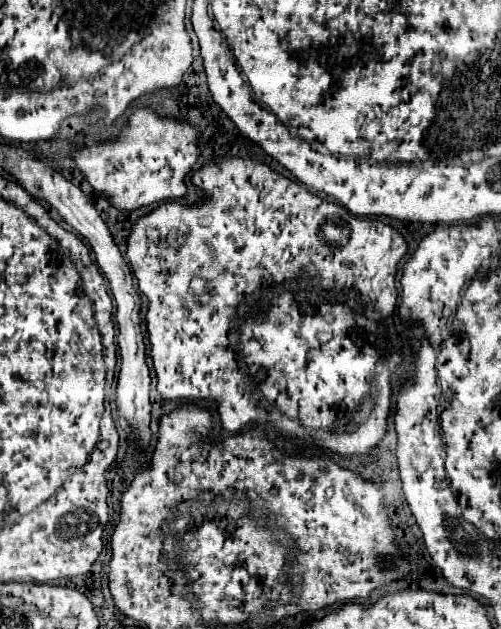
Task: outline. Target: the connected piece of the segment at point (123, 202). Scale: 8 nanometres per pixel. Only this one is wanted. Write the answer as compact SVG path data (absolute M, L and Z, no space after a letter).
M147 108L133 112L129 128L117 140L73 154L79 170L97 194L107 196L119 210L135 210L145 204L159 204L183 196L187 192L183 178L197 162L197 156L197 132L189 124L163 120Z

